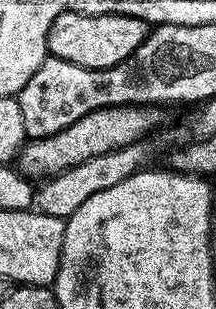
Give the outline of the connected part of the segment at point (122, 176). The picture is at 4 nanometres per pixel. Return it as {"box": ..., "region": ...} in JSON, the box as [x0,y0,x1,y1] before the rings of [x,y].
{"box":[35,140,155,219],"region":[[[151,140],[134,142],[120,150],[105,152],[103,156],[93,156],[93,160],[85,160],[73,168],[63,170],[59,174],[50,175],[46,180],[38,183],[35,191],[35,206],[39,213],[68,219],[89,196],[101,192],[105,188],[113,188],[113,184],[121,184],[129,176],[138,174],[140,170],[148,165],[147,162],[155,154],[155,146]]]}

